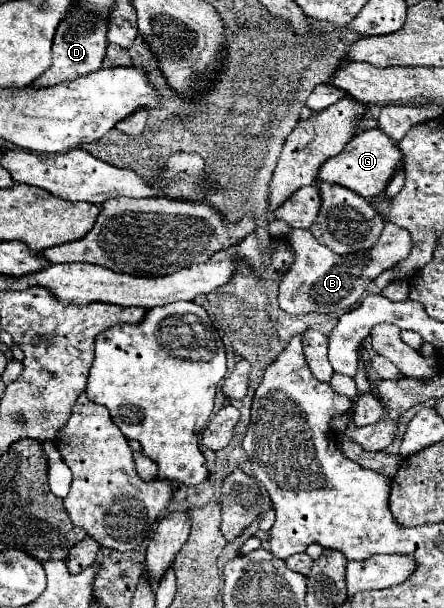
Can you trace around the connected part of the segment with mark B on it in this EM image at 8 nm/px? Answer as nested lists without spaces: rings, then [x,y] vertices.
[[[385,223],[385,229],[377,241],[377,245],[369,251],[337,255],[331,253],[325,245],[317,243],[317,239],[303,229],[293,229],[287,235],[291,247],[295,249],[295,265],[287,275],[281,277],[279,283],[279,307],[291,315],[303,313],[341,313],[351,309],[365,293],[367,285],[381,275],[385,269],[395,267],[399,261],[407,259],[413,249],[411,233],[395,223]]]

